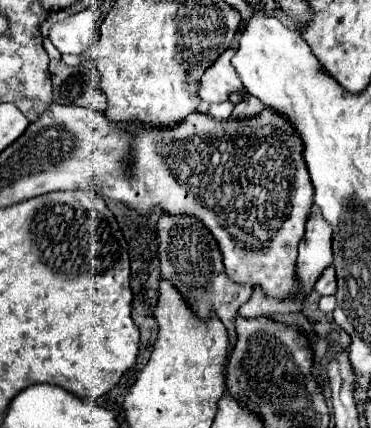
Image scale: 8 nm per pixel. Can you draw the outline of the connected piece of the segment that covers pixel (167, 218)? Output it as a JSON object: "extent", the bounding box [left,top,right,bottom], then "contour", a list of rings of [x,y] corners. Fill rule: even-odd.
{"extent":[157,212,251,346],"contour":[[[161,212],[159,220],[157,220],[157,234],[159,234],[159,242],[161,242],[159,250],[157,250],[157,260],[161,264],[161,276],[171,280],[177,286],[177,290],[181,290],[187,304],[199,316],[217,312],[221,322],[229,330],[229,340],[233,346],[237,340],[237,332],[235,332],[235,324],[233,324],[235,314],[237,314],[239,306],[245,300],[249,300],[249,294],[251,294],[249,284],[237,284],[227,278],[221,250],[201,220],[197,220],[189,214],[173,216],[173,214]]]}

